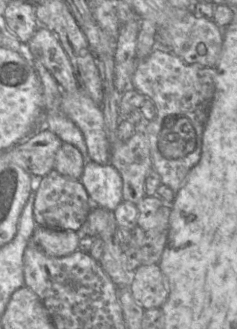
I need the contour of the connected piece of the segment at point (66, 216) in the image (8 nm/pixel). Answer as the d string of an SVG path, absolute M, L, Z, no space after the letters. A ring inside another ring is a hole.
M52 170L42 177L35 192L33 213L36 223L41 227L77 232L85 223L92 206L93 203L80 180L66 177Z

